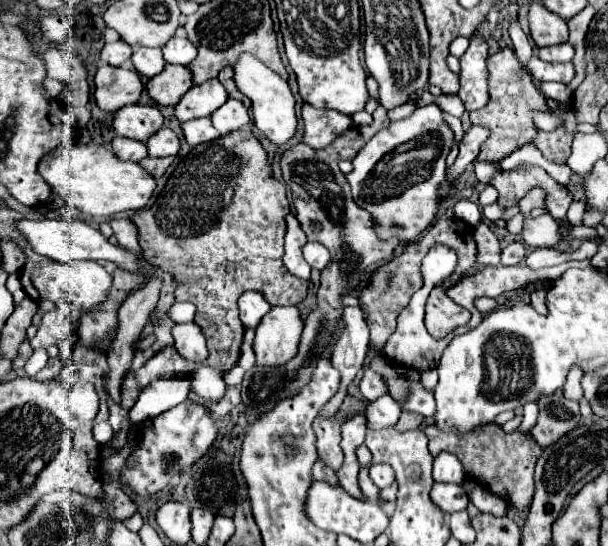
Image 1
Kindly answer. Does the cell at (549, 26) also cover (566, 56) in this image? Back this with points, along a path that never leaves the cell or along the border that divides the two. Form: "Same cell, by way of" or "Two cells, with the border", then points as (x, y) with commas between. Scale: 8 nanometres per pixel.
Two cells, with the border (540, 48), (553, 46), (554, 44), (563, 44), (564, 42), (568, 41)

